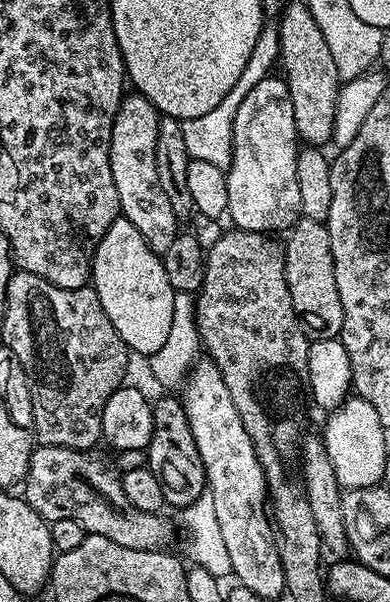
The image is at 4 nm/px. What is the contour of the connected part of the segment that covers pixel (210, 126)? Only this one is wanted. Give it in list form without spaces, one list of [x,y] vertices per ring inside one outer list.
[[[263,24],[256,39],[256,47],[252,47],[252,55],[248,55],[248,63],[244,63],[244,71],[240,71],[240,79],[236,79],[232,91],[228,91],[228,95],[224,95],[224,99],[220,99],[220,103],[212,107],[212,111],[196,115],[196,119],[181,122],[185,146],[192,161],[204,159],[204,163],[229,169],[232,163],[232,123],[236,119],[236,107],[240,107],[240,102],[246,98],[248,91],[252,91],[252,87],[256,87],[256,83],[260,83],[260,79],[271,76],[273,69],[270,68],[279,64],[281,52],[277,24]]]

